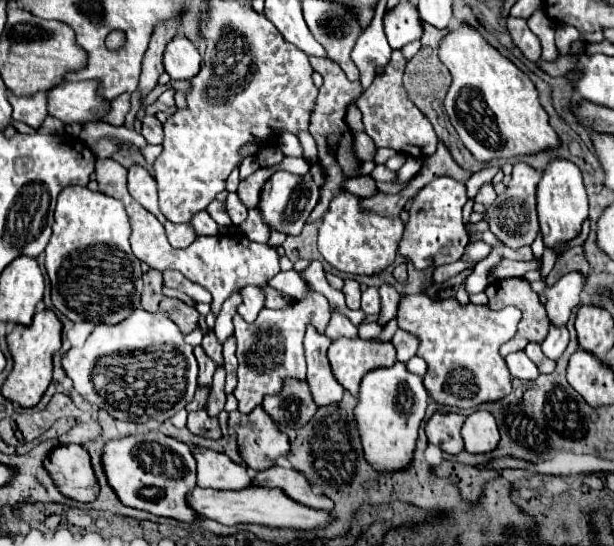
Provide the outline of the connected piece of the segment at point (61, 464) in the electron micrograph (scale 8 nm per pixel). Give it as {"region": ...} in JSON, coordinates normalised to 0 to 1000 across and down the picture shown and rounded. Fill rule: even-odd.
{"region":[[[96,815],[70,844],[99,907],[145,921],[158,910],[158,877],[148,859],[142,826],[132,815]]]}

